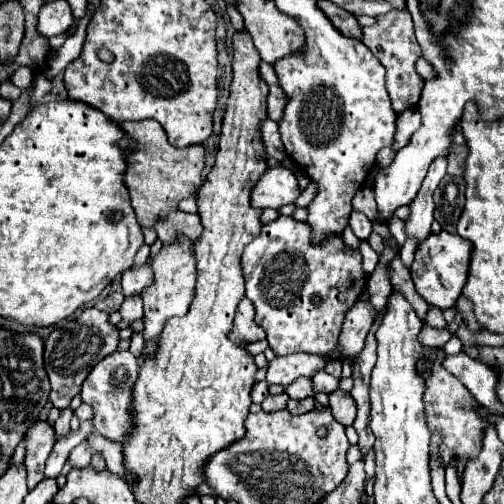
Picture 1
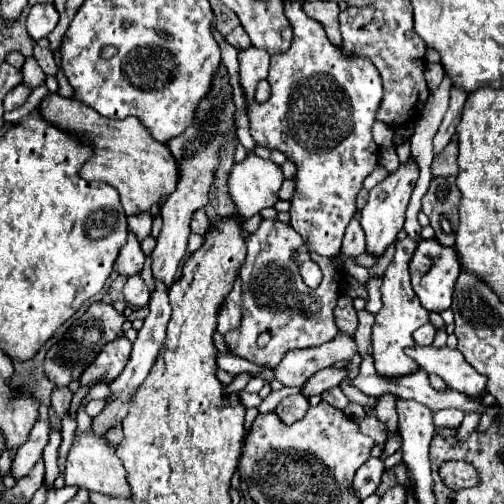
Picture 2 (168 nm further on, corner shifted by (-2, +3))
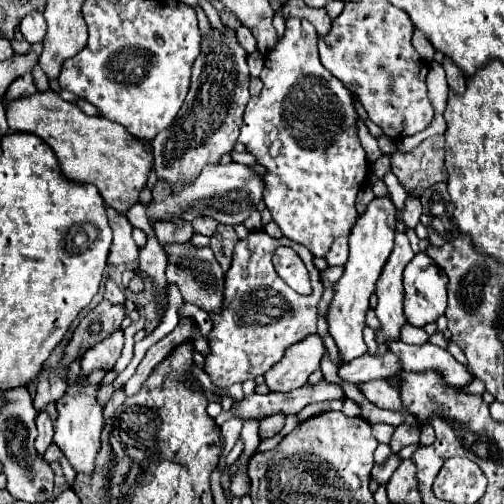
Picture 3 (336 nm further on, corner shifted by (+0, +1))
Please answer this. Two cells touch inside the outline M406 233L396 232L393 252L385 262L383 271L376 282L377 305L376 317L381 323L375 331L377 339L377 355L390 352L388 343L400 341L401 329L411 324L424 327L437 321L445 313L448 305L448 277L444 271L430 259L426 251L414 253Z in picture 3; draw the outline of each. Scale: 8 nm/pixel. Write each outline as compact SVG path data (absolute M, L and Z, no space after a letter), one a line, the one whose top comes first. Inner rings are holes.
M396 232L394 238L393 252L389 259L385 262L383 271L376 282L377 305L375 307L376 317L381 323L379 329L375 331L375 339L377 339L377 355L385 355L390 352L388 343L392 341L400 341L401 329L408 325L407 317L405 316L405 290L403 284L404 270L407 264L413 259L414 253L406 233Z
M421 251L413 256L406 265L403 275L405 290L405 316L408 324L415 327L424 327L433 321L437 321L440 315L445 313L448 305L448 277L444 271L430 259L426 251Z

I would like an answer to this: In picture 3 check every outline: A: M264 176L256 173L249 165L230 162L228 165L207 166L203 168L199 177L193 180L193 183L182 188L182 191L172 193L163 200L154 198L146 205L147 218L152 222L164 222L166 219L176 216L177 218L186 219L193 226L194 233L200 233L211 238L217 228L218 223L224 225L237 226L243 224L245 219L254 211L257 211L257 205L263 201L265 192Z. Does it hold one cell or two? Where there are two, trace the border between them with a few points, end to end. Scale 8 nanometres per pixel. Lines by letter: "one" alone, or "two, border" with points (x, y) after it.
A: two, border (189, 221), (195, 216), (205, 215), (218, 222)

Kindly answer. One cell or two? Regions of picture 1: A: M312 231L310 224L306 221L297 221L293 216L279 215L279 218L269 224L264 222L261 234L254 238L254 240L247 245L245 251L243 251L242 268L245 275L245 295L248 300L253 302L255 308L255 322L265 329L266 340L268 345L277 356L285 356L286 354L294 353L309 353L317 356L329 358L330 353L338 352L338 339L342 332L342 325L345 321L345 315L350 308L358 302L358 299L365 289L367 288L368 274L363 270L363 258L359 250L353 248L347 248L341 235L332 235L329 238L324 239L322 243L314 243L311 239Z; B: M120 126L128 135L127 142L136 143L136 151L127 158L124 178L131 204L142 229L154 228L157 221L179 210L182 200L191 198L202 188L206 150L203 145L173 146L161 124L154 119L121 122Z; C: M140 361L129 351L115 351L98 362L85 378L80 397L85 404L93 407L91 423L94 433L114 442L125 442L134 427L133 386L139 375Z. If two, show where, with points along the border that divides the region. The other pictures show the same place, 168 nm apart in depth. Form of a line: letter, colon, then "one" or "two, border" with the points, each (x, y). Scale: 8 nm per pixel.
A: one
B: one
C: one

